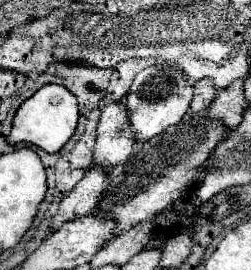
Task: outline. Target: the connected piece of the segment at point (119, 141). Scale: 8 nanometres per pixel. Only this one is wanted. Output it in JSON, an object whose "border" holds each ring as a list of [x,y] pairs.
{"border":[[[122,101],[108,103],[102,109],[98,123],[98,137],[94,149],[94,165],[102,165],[106,171],[112,171],[118,163],[126,161],[132,153],[134,131],[130,127],[128,109]]]}

